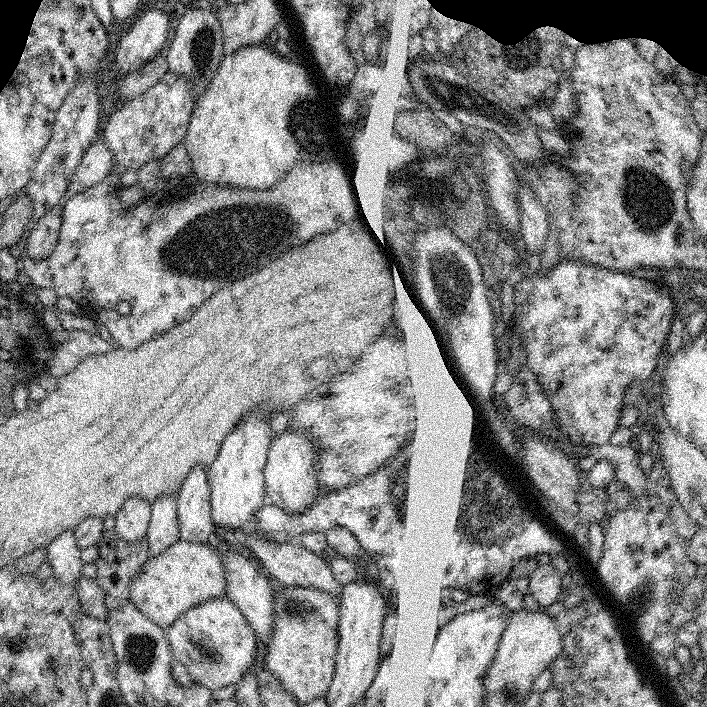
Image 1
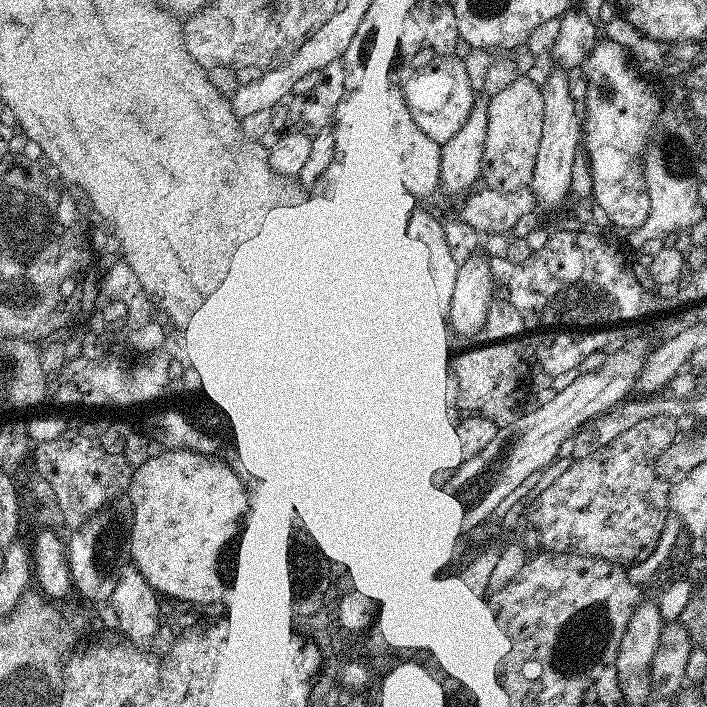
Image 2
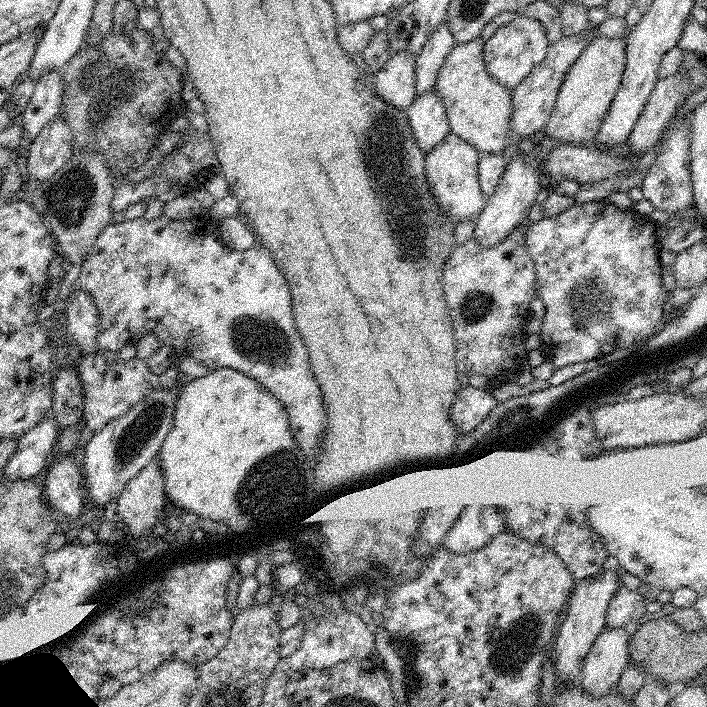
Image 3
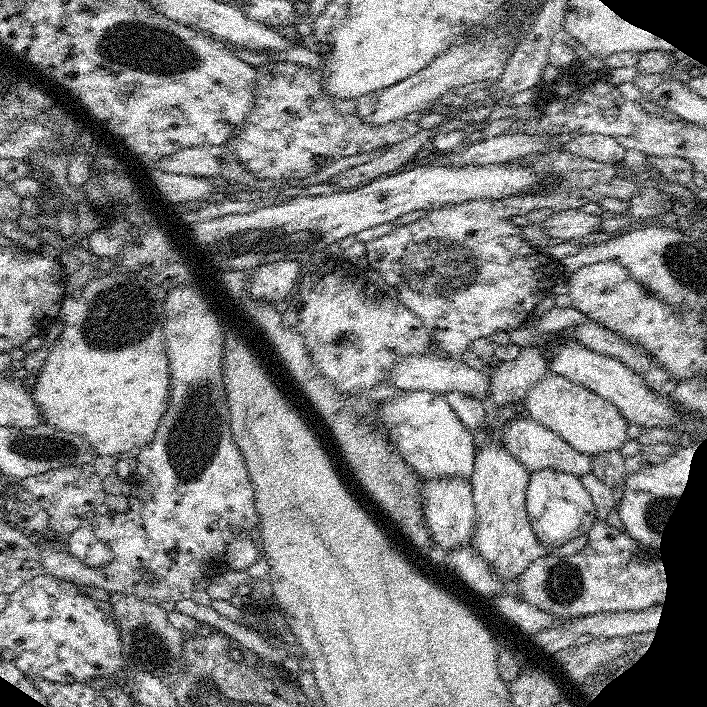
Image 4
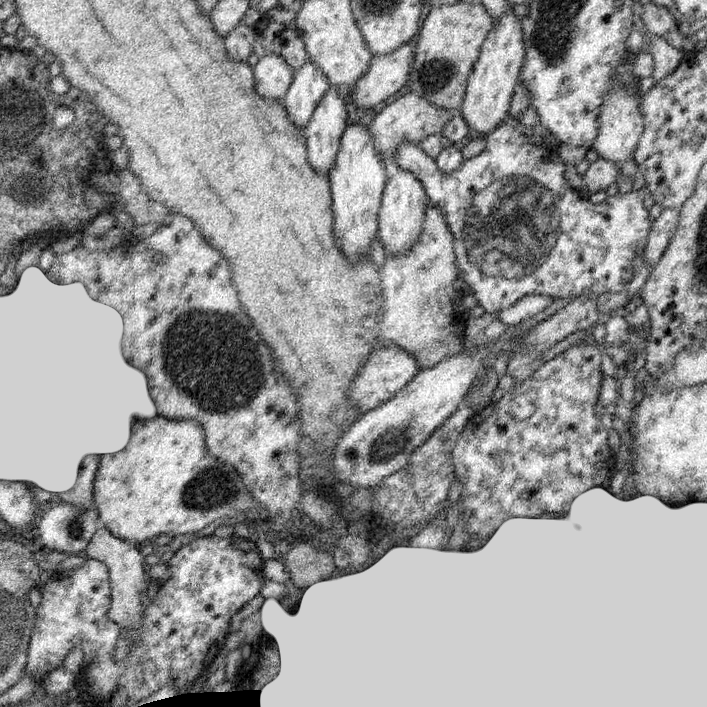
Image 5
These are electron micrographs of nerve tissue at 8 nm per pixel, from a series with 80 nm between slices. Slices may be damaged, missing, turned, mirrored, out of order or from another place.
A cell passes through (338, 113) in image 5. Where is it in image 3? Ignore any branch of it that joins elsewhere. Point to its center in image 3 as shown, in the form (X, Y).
(427, 117)

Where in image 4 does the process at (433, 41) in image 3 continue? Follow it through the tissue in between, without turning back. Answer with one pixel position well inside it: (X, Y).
(477, 578)

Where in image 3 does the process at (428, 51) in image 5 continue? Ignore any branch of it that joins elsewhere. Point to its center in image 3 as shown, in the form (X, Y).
(591, 85)

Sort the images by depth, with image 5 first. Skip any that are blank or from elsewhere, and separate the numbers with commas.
5, 1, 2, 4, 3

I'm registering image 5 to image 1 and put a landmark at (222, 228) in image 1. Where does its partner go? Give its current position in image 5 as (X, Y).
(194, 368)

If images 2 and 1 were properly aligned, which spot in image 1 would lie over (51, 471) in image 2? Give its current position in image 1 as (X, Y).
(120, 118)

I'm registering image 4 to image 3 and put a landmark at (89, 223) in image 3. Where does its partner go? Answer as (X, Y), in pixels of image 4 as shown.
(148, 620)

